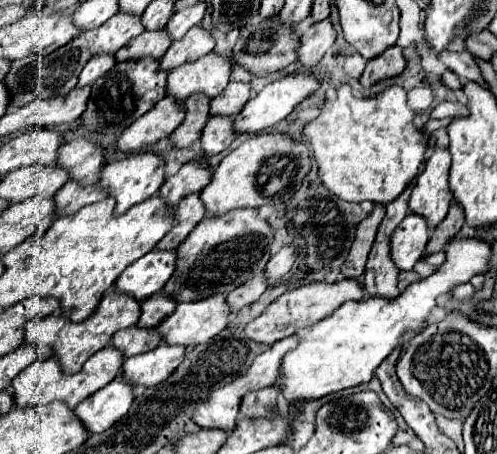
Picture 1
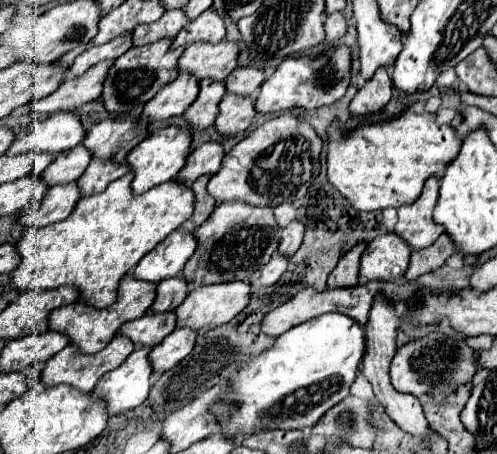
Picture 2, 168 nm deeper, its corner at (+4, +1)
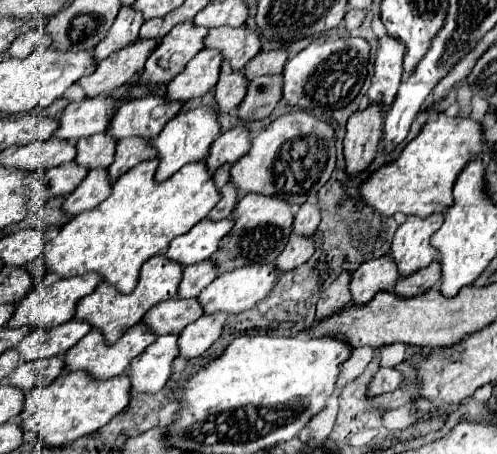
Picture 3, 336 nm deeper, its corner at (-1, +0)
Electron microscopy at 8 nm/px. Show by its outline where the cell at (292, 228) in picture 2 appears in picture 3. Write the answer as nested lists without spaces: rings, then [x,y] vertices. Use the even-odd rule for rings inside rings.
[[[314,200],[300,206],[300,210],[294,216],[294,232],[312,236],[320,224],[320,210]]]

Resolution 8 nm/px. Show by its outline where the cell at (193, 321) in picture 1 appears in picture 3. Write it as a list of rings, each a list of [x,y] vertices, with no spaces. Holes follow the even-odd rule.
[[[254,264],[254,266],[242,266],[234,272],[228,274],[220,274],[210,286],[206,286],[200,296],[198,302],[204,310],[204,314],[218,314],[218,312],[226,312],[226,314],[240,314],[244,310],[250,310],[252,306],[256,306],[260,300],[264,300],[268,296],[268,292],[272,290],[274,282],[276,282],[276,270],[270,264]]]

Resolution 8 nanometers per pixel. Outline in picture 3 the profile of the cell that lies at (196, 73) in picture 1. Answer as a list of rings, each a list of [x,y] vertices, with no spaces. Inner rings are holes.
[[[214,28],[204,38],[206,48],[220,50],[222,58],[230,62],[232,70],[244,70],[244,66],[260,52],[262,44],[256,32],[240,28]]]

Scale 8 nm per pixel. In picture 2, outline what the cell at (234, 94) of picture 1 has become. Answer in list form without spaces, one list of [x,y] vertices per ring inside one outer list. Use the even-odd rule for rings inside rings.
[[[237,67],[225,81],[227,93],[245,93],[255,95],[255,89],[259,91],[261,83],[265,81],[265,69],[257,67]]]

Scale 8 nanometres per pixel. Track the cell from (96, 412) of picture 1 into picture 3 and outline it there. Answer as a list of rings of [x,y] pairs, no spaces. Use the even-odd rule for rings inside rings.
[[[158,336],[142,354],[138,354],[128,366],[128,378],[132,392],[156,394],[164,388],[172,374],[172,360],[178,356],[178,336]]]

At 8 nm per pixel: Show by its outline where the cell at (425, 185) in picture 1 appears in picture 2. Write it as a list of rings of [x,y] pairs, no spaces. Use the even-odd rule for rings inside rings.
[[[433,177],[425,183],[417,205],[403,205],[399,209],[399,221],[395,225],[395,235],[399,235],[411,249],[425,249],[437,241],[441,229],[433,225],[433,207],[439,195],[439,179]]]

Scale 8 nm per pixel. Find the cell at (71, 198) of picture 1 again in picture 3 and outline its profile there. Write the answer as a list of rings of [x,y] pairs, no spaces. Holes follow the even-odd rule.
[[[124,138],[116,146],[114,162],[108,168],[108,180],[116,182],[124,172],[128,172],[136,164],[152,160],[152,158],[154,158],[154,148],[150,146],[150,140],[144,140],[144,138]]]

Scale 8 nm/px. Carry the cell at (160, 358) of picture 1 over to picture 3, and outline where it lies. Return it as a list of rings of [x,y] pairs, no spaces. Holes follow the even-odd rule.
[[[204,314],[196,322],[188,324],[178,336],[178,356],[190,360],[206,352],[218,340],[226,318],[228,314]]]

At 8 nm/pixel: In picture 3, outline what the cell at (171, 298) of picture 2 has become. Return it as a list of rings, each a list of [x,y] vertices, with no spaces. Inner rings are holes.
[[[210,260],[198,262],[194,266],[186,266],[182,270],[182,282],[178,286],[178,298],[196,298],[200,290],[204,290],[216,278],[214,264]]]

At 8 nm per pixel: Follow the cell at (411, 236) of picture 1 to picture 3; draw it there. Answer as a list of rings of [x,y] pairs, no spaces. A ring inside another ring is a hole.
[[[390,254],[364,262],[358,270],[352,272],[352,298],[356,304],[364,304],[372,300],[378,290],[392,290],[398,282],[398,266],[394,266],[394,258]]]

